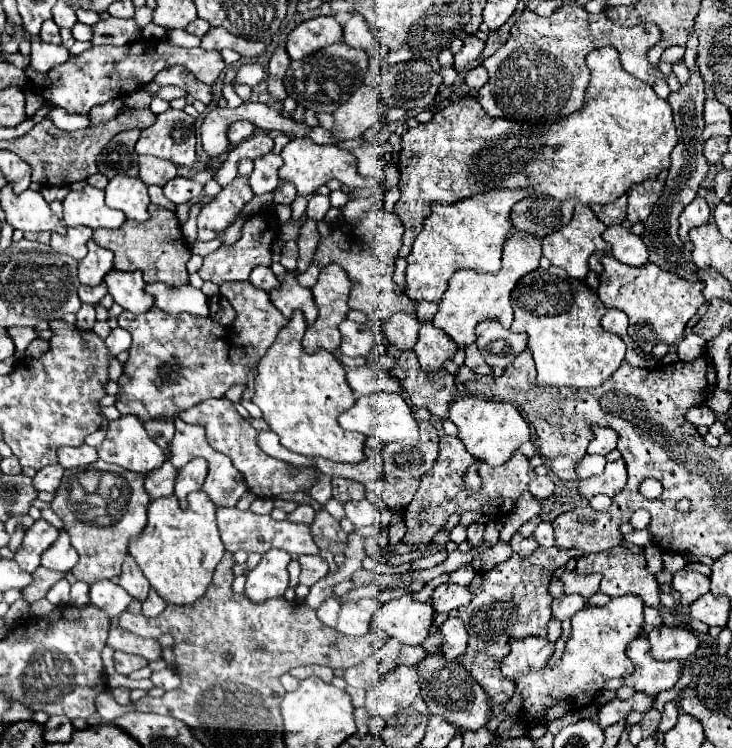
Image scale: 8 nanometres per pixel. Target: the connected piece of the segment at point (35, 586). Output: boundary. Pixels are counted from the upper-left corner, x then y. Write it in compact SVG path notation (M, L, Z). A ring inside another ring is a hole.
M40 566L38 570L34 570L32 578L34 578L32 584L22 590L22 598L24 598L28 604L32 604L32 602L44 598L46 592L48 592L60 578L64 578L64 574L62 574L62 572L52 572L52 570L46 570L46 568Z

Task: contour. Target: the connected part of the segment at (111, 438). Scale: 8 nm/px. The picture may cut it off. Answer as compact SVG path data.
M122 416L108 424L108 434L98 448L98 456L104 462L120 464L144 476L164 464L164 452L152 442L136 416Z

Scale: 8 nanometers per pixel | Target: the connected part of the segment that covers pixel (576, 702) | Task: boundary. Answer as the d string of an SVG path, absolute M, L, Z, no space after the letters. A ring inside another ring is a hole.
M620 596L612 598L604 606L586 606L572 618L570 638L566 642L564 654L556 666L546 666L544 670L528 670L518 676L516 692L522 696L522 722L528 728L546 726L562 718L568 711L579 711L604 688L606 680L616 676L628 676L634 672L634 664L626 656L626 646L638 638L642 626L642 598Z

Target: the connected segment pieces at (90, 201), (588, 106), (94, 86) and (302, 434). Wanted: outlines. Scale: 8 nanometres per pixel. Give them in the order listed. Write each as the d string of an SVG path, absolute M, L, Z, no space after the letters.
M84 186L82 190L68 192L62 200L66 226L88 226L88 228L118 228L126 220L122 210L108 208L104 204L104 190Z
M600 48L586 56L590 68L590 84L584 96L584 106L580 112L554 122L512 122L506 118L490 118L476 98L468 96L460 102L438 110L434 118L426 124L408 128L402 136L402 152L398 158L400 170L400 190L402 196L394 206L406 232L404 240L412 242L424 226L426 216L430 216L432 202L454 204L476 196L478 192L502 190L502 188L532 188L535 195L524 198L510 212L510 222L516 232L526 232L534 238L544 238L558 230L562 224L570 222L576 204L608 204L628 192L632 184L642 184L644 180L654 180L662 170L670 168L670 152L676 138L676 128L672 122L672 110L666 100L660 100L656 92L630 76L618 58L614 48Z
M158 40L146 48L142 54L132 54L130 46L98 46L90 48L80 56L72 56L68 62L54 66L48 74L34 74L32 70L26 70L28 78L32 80L34 88L42 98L52 102L54 106L64 108L72 114L88 114L92 106L104 104L114 98L122 98L128 92L134 92L148 82L154 80L154 74L160 70L166 70L170 66L184 66L190 70L198 80L206 84L214 84L220 74L224 72L226 64L220 52L210 52L202 48L178 48L164 40Z
M294 312L288 324L278 332L276 342L258 362L258 376L252 402L262 410L268 428L280 436L284 448L302 456L322 456L332 462L362 462L364 434L344 432L338 426L338 416L354 406L356 396L346 382L342 364L326 350L306 354L300 340L306 332L302 312Z

